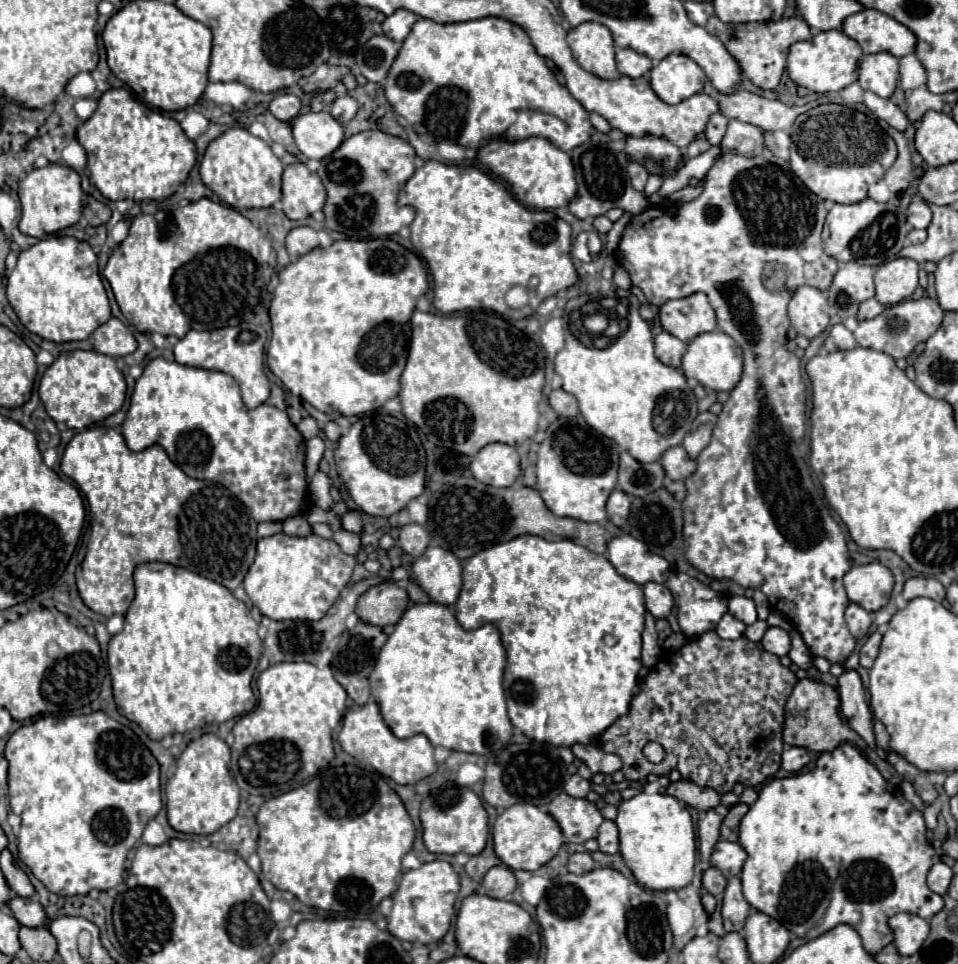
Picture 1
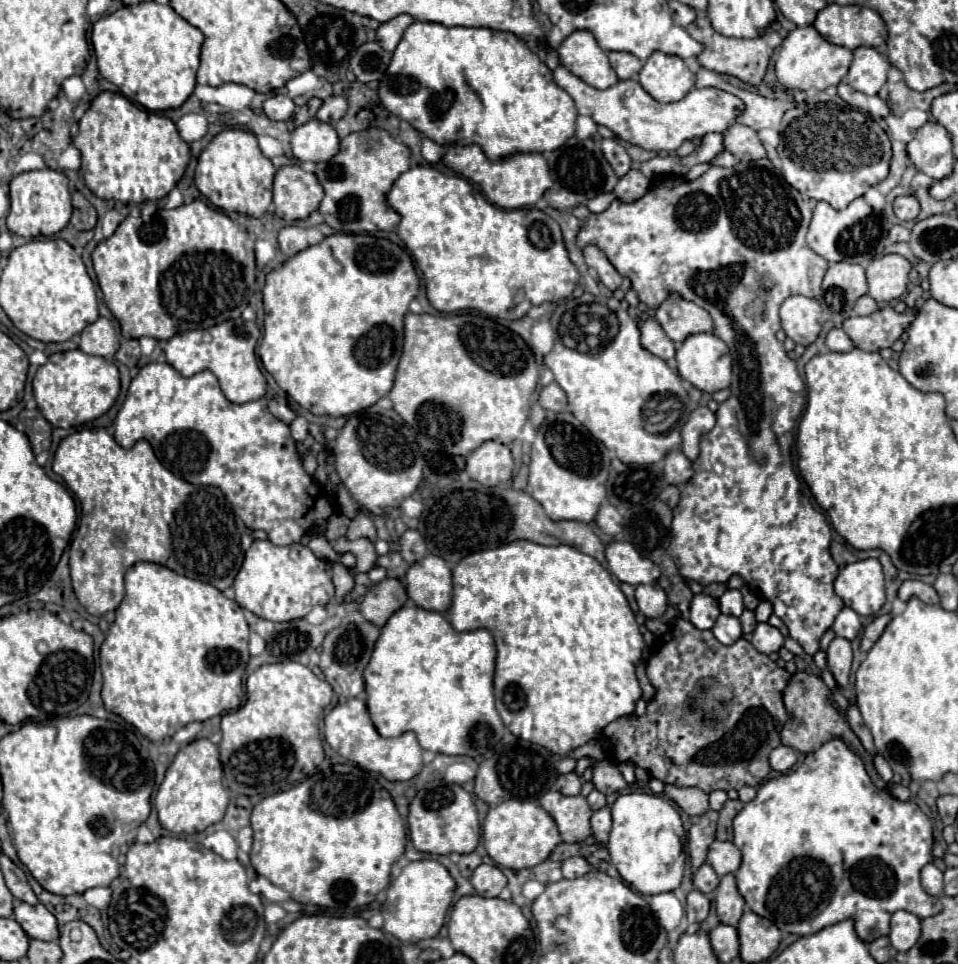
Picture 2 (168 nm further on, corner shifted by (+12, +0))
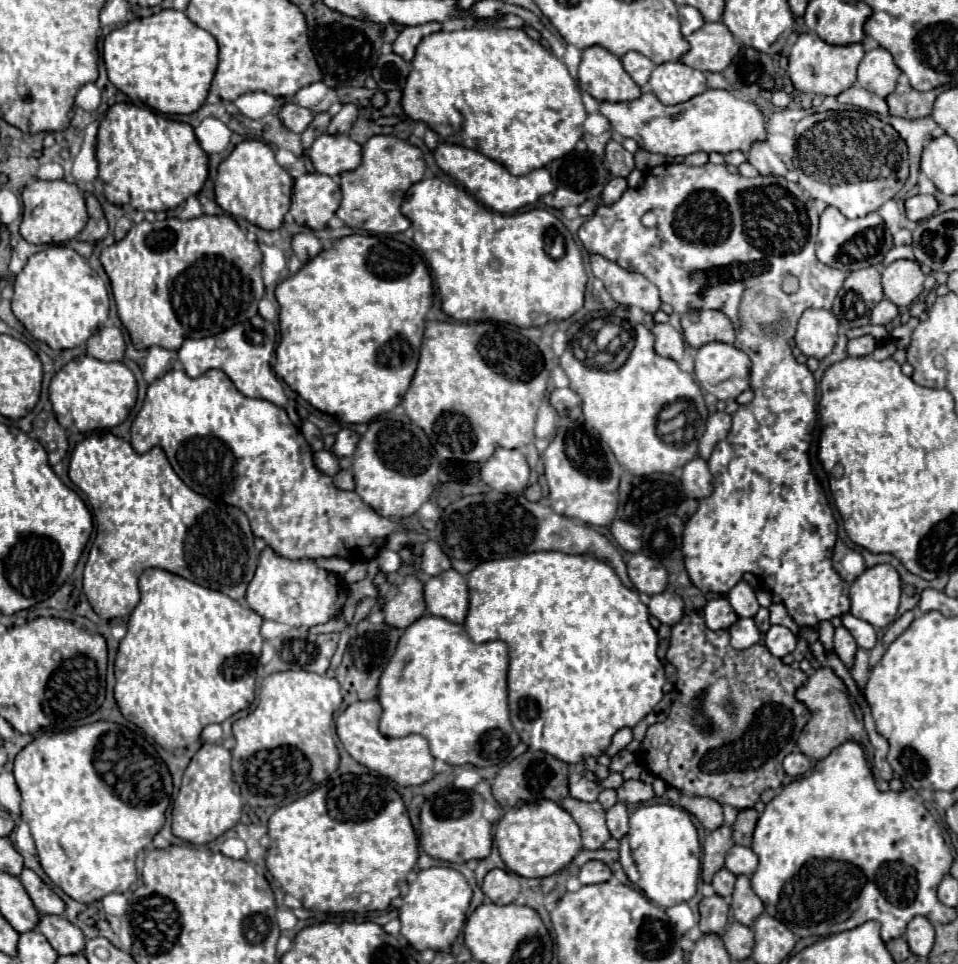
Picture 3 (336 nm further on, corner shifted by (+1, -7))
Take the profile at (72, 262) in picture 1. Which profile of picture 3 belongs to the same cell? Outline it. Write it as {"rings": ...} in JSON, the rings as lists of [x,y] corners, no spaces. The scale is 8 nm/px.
{"rings":[[[48,246],[28,258],[14,280],[12,312],[24,328],[54,350],[76,348],[108,322],[108,292],[90,264],[68,246]]]}

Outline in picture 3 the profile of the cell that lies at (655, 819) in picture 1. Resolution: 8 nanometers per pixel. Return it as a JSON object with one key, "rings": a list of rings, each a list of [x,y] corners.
{"rings":[[[644,804],[630,816],[630,830],[618,846],[620,862],[630,878],[654,904],[668,908],[696,894],[700,874],[700,842],[690,814],[672,804]]]}

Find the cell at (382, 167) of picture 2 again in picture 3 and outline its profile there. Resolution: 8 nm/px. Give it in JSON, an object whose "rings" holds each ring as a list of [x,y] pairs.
{"rings":[[[382,134],[370,138],[362,146],[362,162],[360,162],[360,166],[356,170],[342,172],[340,174],[342,202],[340,202],[340,208],[338,208],[336,216],[346,226],[350,226],[354,230],[368,232],[368,234],[398,234],[398,232],[404,232],[406,228],[410,228],[410,220],[400,212],[400,204],[402,204],[402,198],[404,198],[406,190],[414,182],[420,182],[422,180],[424,168],[426,168],[426,162],[422,158],[420,148],[412,146],[410,142],[404,142],[404,140],[396,138],[396,136],[382,136]]]}

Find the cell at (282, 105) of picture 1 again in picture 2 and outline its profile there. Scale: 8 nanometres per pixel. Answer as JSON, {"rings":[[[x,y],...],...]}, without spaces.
{"rings":[[[271,95],[263,103],[263,109],[265,109],[265,115],[273,121],[289,121],[293,117],[297,105],[287,95]]]}

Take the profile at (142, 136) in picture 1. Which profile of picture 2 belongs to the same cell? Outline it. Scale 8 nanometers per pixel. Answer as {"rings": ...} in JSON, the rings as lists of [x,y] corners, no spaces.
{"rings":[[[103,91],[79,119],[79,133],[73,145],[81,153],[81,169],[87,187],[99,199],[117,199],[123,203],[145,203],[163,199],[183,177],[191,151],[175,127],[163,115],[131,103],[121,93]]]}

